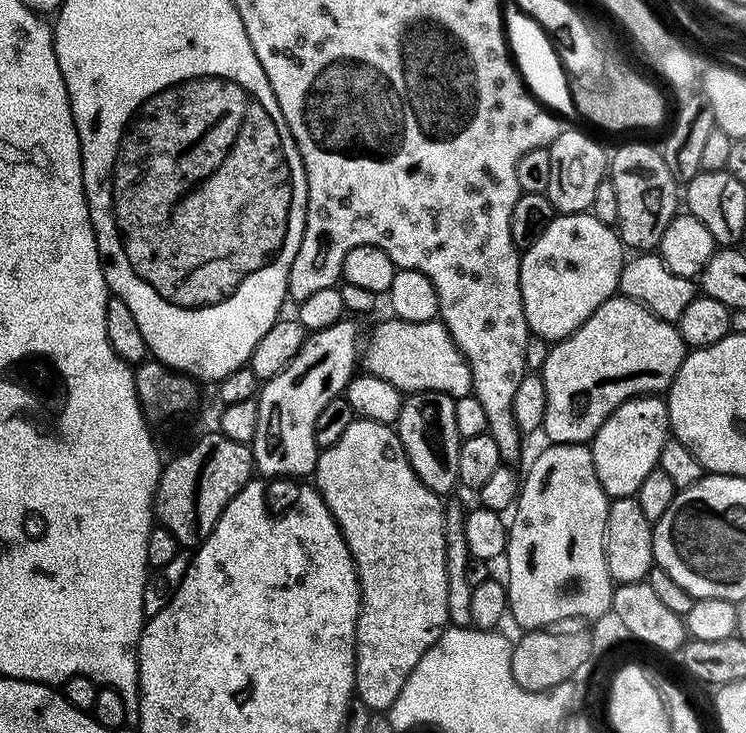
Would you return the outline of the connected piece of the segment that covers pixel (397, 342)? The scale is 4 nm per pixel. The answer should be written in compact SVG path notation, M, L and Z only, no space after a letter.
M387 319L373 330L372 337L369 340L367 337L363 345L362 368L367 375L390 382L390 386L402 394L441 392L455 398L472 392L470 366L439 319L430 322Z

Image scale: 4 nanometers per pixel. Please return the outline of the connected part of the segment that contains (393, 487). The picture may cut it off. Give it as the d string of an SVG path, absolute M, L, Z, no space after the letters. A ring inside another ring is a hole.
M357 418L350 422L350 427L342 433L342 438L334 442L334 446L323 449L316 460L314 484L321 498L326 502L332 517L336 519L336 525L340 527L340 533L344 535L346 546L350 550L352 560L356 563L356 573L360 583L360 613L358 614L358 626L356 627L356 691L355 699L361 700L373 714L387 713L394 706L394 698L402 694L402 686L406 686L406 678L418 666L422 654L434 646L434 642L441 636L444 629L449 627L447 612L447 576L446 576L446 537L443 533L444 509L441 497L435 496L414 474L410 462L406 458L406 450L402 450L402 442L398 438L395 427L387 424L379 424L373 420L361 420Z

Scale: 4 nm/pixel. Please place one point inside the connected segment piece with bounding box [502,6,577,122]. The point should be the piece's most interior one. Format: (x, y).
(535, 58)

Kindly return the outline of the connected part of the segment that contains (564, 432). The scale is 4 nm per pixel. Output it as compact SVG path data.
M619 294L613 296L611 300L602 302L602 306L598 306L598 310L594 310L594 314L590 314L590 318L586 318L586 322L579 330L573 332L571 336L567 336L565 340L555 341L548 349L548 357L542 369L546 386L546 418L542 429L543 435L548 435L547 439L553 444L588 444L592 437L599 433L602 422L606 422L606 418L610 418L610 414L614 410L618 410L618 406L622 406L622 402L633 400L635 396L655 396L667 393L668 387L674 382L674 378L682 366L685 355L686 345L673 321L658 318L649 308L643 308L638 301L628 300Z

